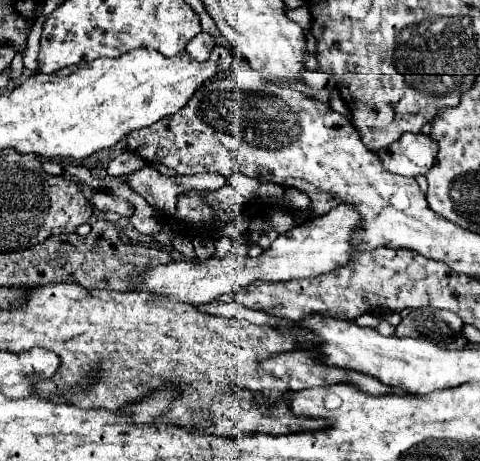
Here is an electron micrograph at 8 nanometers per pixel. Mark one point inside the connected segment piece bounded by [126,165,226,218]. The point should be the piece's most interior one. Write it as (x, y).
(161, 192)

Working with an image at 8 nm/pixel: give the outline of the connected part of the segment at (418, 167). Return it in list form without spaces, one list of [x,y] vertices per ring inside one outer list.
[[[404,133],[398,141],[394,141],[394,145],[388,145],[376,153],[388,173],[406,177],[426,175],[434,165],[434,155],[438,151],[438,145],[430,139],[432,137],[422,133]]]

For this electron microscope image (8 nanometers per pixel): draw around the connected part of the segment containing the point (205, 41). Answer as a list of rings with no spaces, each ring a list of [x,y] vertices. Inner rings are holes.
[[[200,33],[186,45],[186,51],[198,61],[206,61],[206,57],[212,51],[212,47],[214,47],[214,39],[208,33]]]

